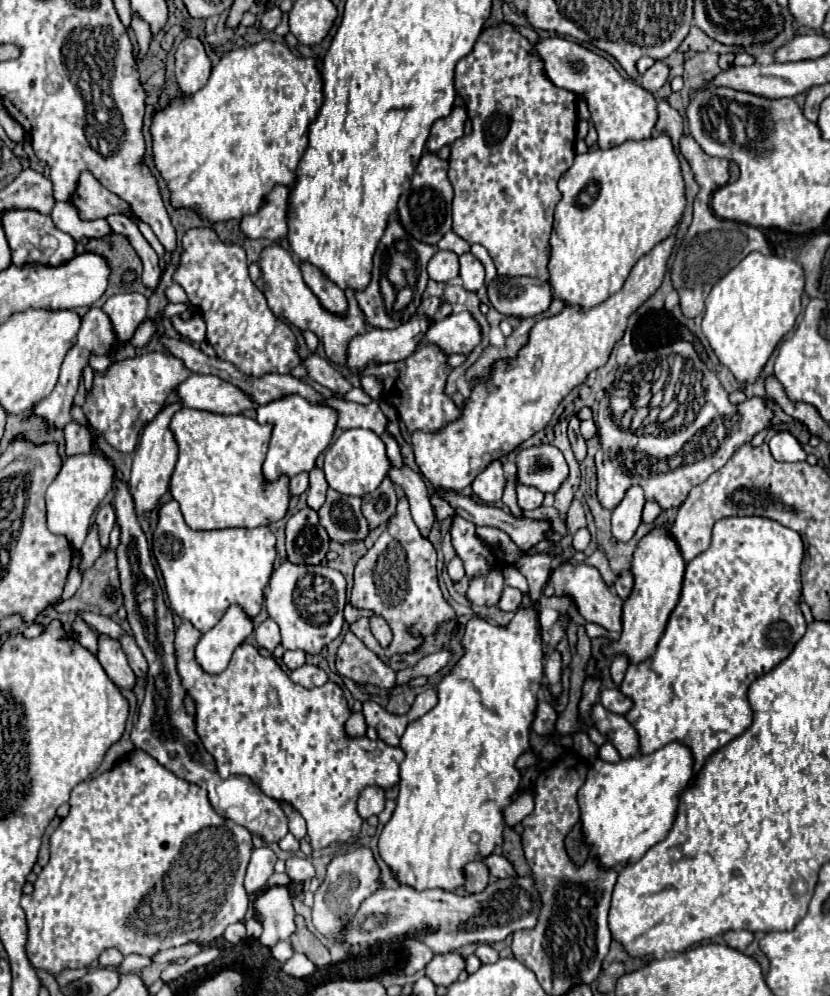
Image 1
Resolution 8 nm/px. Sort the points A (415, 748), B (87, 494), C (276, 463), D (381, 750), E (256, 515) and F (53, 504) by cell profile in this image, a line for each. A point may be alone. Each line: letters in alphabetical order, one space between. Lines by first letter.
A
B F
C
D
E

